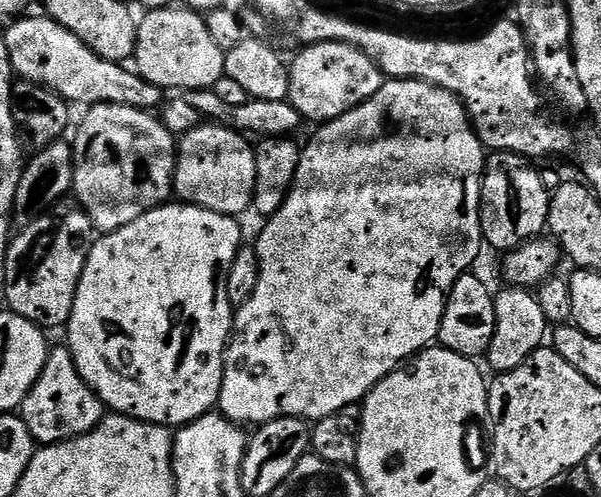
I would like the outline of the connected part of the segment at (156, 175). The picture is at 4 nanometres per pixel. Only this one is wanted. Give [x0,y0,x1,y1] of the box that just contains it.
[73,103,177,232]

